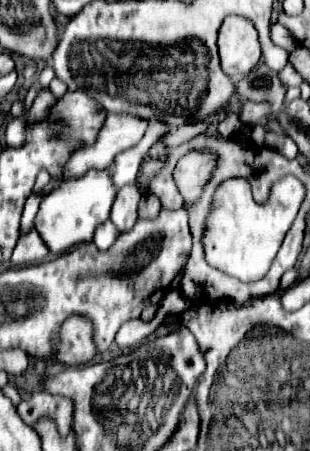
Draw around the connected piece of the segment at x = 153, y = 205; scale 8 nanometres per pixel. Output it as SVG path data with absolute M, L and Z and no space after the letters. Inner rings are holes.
M145 193L141 197L141 203L139 203L139 217L141 219L151 219L151 217L159 215L159 209L161 209L161 203L151 193Z

